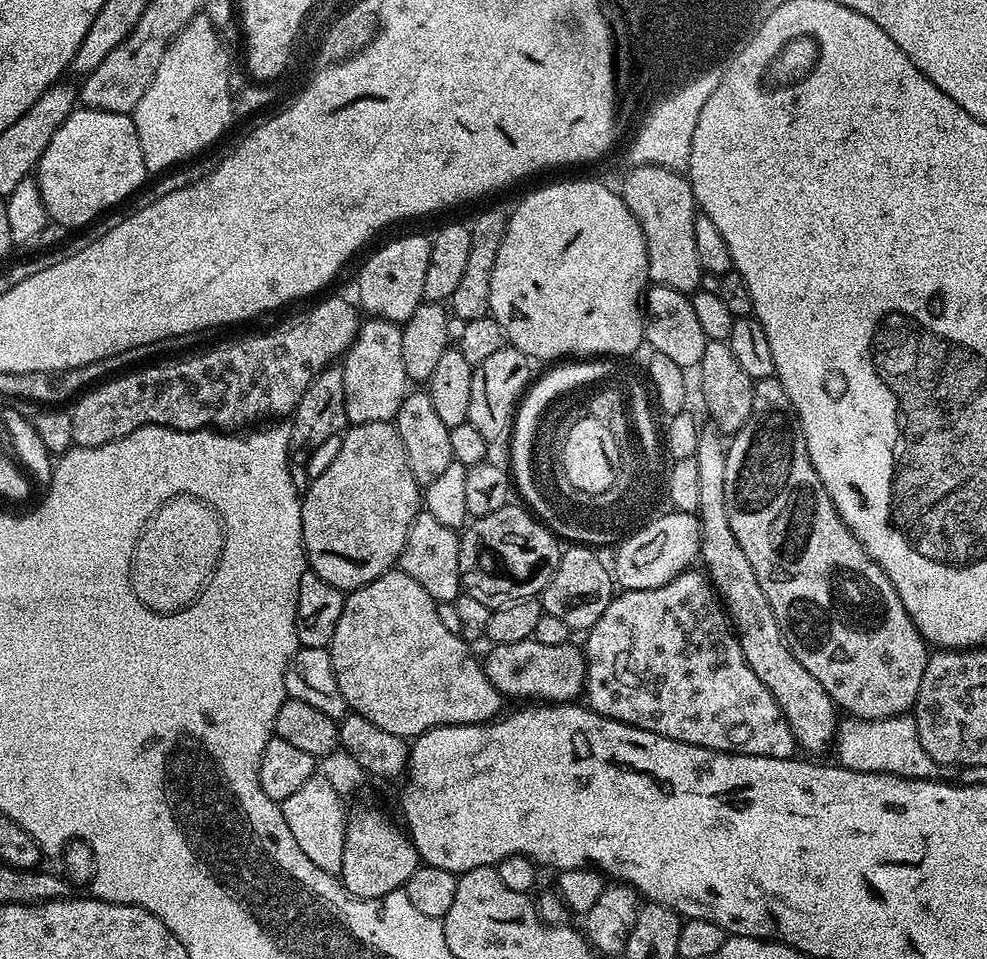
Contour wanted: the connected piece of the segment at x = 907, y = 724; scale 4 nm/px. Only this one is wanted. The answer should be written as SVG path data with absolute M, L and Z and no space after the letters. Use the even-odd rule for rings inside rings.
M908 714L892 716L884 720L841 721L832 743L835 759L841 767L858 770L860 773L890 773L892 776L912 779L937 779L942 766L930 758L918 738L915 719Z

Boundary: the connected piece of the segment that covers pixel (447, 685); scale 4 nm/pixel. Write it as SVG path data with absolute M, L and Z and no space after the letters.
M399 570L382 574L374 578L374 582L361 588L355 588L353 592L345 595L342 618L338 618L338 626L334 630L334 638L330 645L334 674L338 678L338 690L342 690L342 698L347 702L351 711L356 712L362 718L370 718L374 726L382 726L382 730L390 730L390 734L415 738L428 732L431 728L441 728L443 724L486 724L501 715L500 707L506 703L505 697L492 685L490 678L485 674L481 661L472 657L472 652L468 649L471 648L469 641L455 632L446 630L446 625L438 618L436 606L437 601L432 600L430 594L426 594L426 590L422 590L422 586L418 586L418 582L410 578L410 574Z

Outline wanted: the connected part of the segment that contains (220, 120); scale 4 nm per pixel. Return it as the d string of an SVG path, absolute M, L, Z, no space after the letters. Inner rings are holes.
M201 14L193 16L192 21L172 39L166 54L162 54L154 82L150 82L146 94L142 94L142 102L138 102L138 106L130 114L138 130L138 142L142 142L142 158L149 173L156 174L179 160L188 160L191 156L198 155L227 130L228 119L233 119L234 113L231 94L228 92L228 52L223 43L225 41L217 25L210 22L208 15Z

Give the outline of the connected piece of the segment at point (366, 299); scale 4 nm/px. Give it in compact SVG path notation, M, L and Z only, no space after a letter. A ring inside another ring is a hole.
M400 236L389 242L385 248L380 248L360 268L360 281L356 288L360 291L358 304L361 309L368 311L367 315L381 320L392 320L395 324L403 325L418 310L418 306L425 303L424 287L426 286L426 266L430 266L430 250L432 241L424 236Z

